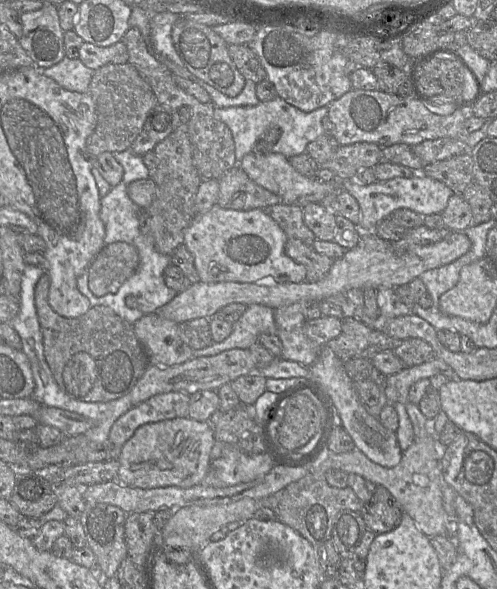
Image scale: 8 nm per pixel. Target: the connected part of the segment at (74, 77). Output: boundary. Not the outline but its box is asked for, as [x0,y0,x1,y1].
[40,56,95,93]

